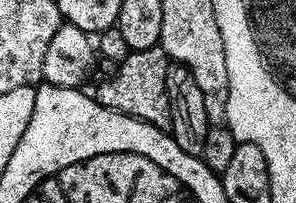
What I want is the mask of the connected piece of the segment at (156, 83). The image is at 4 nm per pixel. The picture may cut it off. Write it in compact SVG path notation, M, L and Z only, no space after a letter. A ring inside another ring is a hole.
M161 45L152 49L131 51L122 63L117 64L114 75L101 80L102 84L92 91L92 97L102 107L119 111L122 115L131 115L133 119L139 119L156 129L169 132L170 102L166 82L171 61Z

